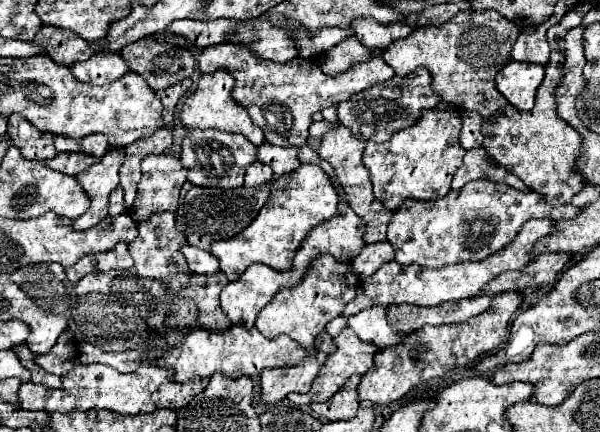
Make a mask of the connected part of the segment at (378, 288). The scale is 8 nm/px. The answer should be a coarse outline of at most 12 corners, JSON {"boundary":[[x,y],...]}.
{"boundary":[[530,219],[480,263],[440,269],[384,263],[362,281],[346,317],[372,305],[434,307],[474,297],[524,269],[550,219]]}

